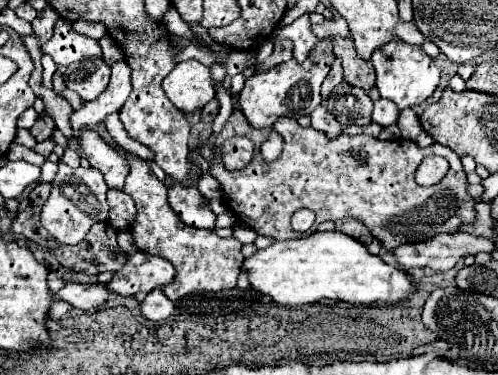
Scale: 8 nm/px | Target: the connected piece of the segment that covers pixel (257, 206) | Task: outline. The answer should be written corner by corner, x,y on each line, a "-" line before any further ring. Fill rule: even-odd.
233,110
227,124
219,136
209,136
207,140
197,140
197,148
211,146
213,164
209,174
221,184
225,204
245,226
253,228
257,234
289,240
301,238
303,234
291,228
291,216
299,208
309,208
315,212
317,220
313,230
325,220
355,218
361,220
373,238
377,238
387,252
393,252
401,244
423,242
441,232
457,232
461,222
471,222
475,218
475,200
467,192
467,178
459,156
441,146
431,144
429,148
419,148
413,140
391,140
383,142
371,136
349,136
343,134
337,140
327,140
315,128
303,128
297,120
279,118
273,128
285,142
281,156
275,162
265,162
259,152
255,152
255,162
239,172
227,172
219,158
219,142
231,136
249,136
257,146
261,146
269,130
257,130
249,126
239,110
-
437,154
449,162
447,176
429,188
415,182
415,170
421,160

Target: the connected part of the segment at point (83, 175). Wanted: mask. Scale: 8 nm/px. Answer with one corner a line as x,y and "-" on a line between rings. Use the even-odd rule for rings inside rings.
57,162
59,172
51,182
53,190
41,210
41,224
53,234
53,238
61,244
77,244
85,238
89,228
97,222
109,220
109,206
105,200
107,184
103,174
95,168
69,168
65,162

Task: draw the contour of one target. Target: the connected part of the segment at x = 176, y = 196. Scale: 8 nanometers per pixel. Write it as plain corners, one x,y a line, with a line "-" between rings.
195,182
191,186
173,184
169,188
169,204
187,226
205,228
205,230
215,228
215,218
217,216
207,208
207,202
199,194

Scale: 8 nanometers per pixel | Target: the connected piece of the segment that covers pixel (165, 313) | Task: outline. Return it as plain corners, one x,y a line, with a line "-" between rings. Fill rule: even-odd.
161,288
151,290
147,294
147,298
141,302
141,316
151,322
159,322
159,320
169,318
173,314
173,310
175,310
173,302
161,292

